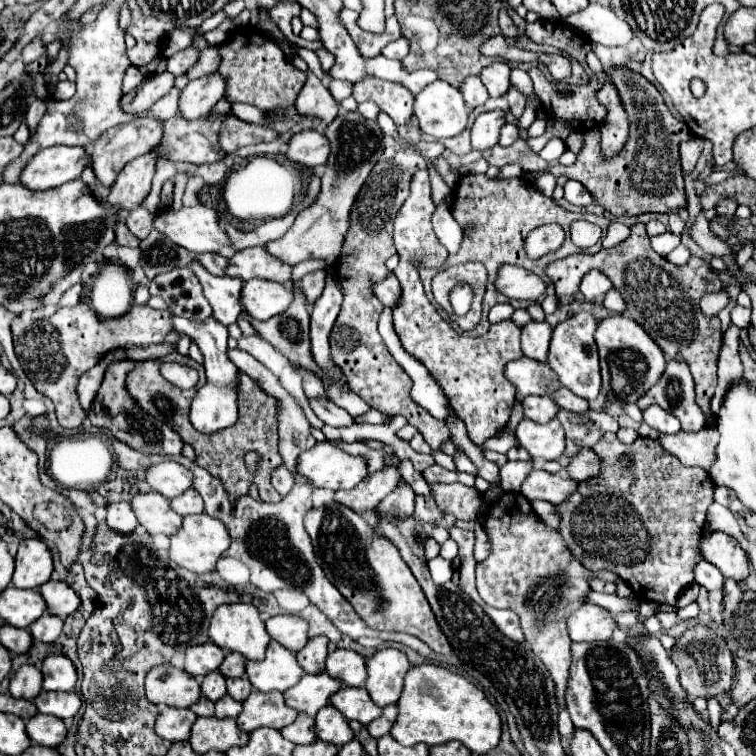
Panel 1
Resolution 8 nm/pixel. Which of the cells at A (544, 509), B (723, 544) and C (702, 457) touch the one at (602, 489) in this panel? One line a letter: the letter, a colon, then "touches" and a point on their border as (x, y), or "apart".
A: touches (560, 516)
B: touches (699, 547)
C: touches (679, 458)

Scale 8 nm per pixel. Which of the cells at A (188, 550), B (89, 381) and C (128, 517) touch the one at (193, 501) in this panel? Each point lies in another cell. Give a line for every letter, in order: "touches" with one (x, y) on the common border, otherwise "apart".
A: touches (193, 514)
B: apart
C: apart

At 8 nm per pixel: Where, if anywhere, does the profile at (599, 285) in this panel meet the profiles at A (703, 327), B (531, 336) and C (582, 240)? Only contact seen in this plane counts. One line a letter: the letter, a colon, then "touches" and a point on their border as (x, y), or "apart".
A: touches (597, 270)
B: apart
C: apart

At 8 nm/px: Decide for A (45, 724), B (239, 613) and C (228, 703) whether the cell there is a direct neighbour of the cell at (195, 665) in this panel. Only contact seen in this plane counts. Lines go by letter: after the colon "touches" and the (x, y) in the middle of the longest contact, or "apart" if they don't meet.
A: apart
B: touches (217, 645)
C: apart

